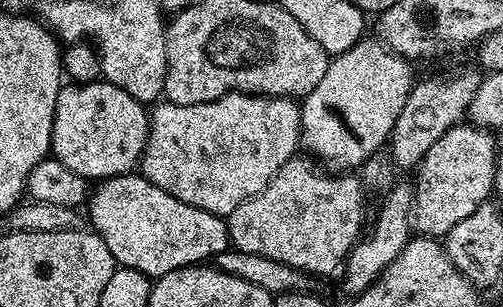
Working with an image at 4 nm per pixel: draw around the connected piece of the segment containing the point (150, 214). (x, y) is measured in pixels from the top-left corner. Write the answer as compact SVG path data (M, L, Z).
M131 172L115 178L103 178L95 186L98 187L95 190L93 187L88 194L91 222L89 225L93 233L100 235L104 244L108 244L108 252L112 252L118 266L127 266L145 274L151 280L157 280L173 270L212 260L230 246L230 234L226 231L225 217L204 212L200 208L192 208L192 204L184 204L184 200L168 196L164 188L156 188L156 184L142 177L141 173Z

